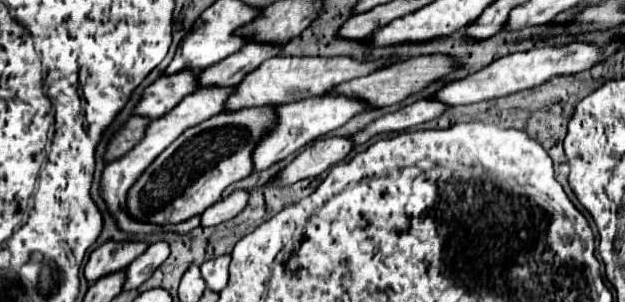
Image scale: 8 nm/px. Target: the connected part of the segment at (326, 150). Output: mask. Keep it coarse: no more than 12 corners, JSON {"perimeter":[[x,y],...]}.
{"perimeter":[[349,136],[305,146],[277,176],[277,184],[319,176],[353,148]]}

